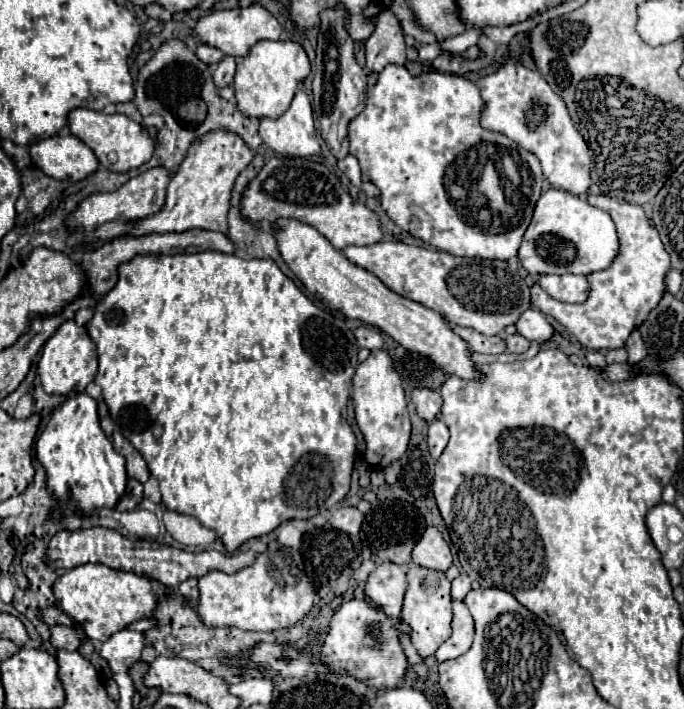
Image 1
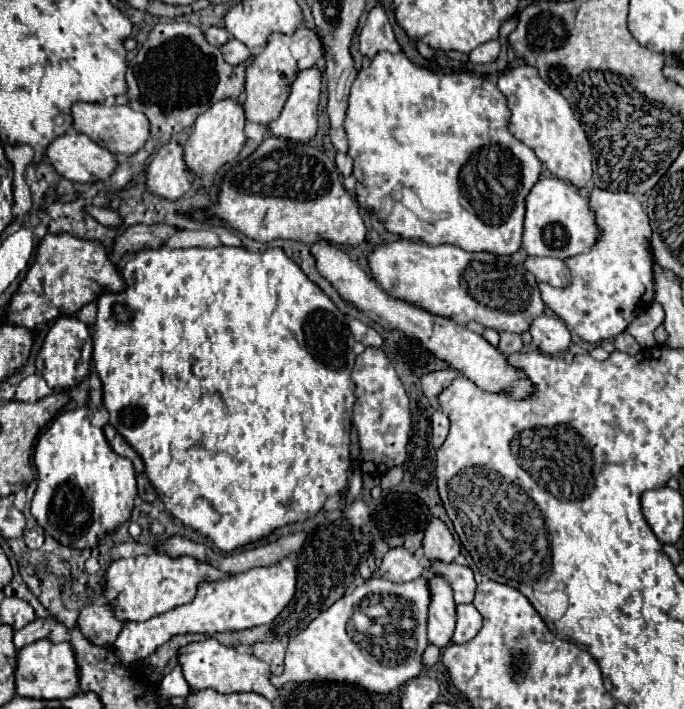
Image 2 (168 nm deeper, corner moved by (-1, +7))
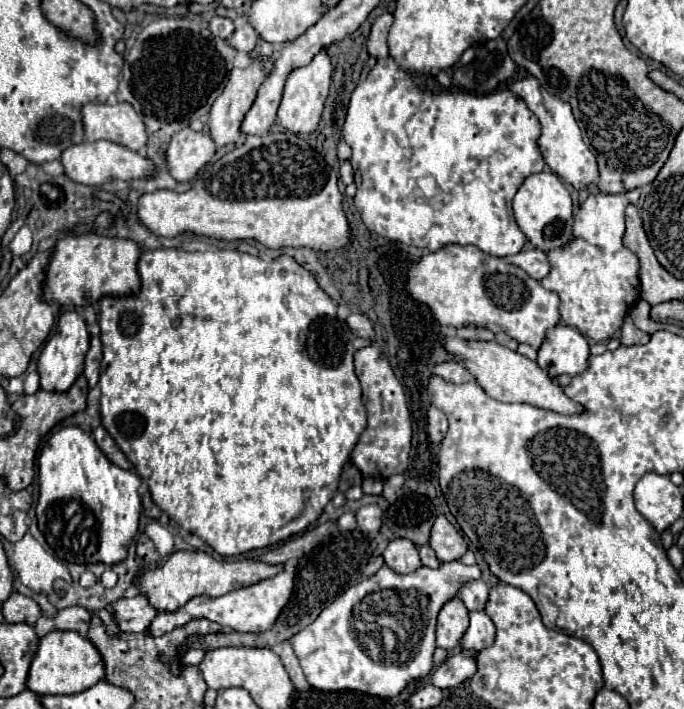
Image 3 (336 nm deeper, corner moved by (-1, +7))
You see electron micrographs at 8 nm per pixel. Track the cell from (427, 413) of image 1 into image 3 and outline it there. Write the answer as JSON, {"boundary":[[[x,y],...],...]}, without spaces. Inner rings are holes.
{"boundary":[[[445,361],[445,363],[441,363],[441,365],[435,365],[435,367],[433,367],[433,373],[439,375],[439,377],[443,377],[443,379],[449,381],[449,383],[473,381],[473,375],[471,375],[467,369],[463,369],[457,361]]]}

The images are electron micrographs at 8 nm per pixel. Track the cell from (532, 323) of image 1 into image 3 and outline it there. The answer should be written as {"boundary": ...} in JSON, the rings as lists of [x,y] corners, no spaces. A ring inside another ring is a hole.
{"boundary":[[[569,325],[551,327],[537,351],[537,365],[549,375],[579,375],[587,367],[587,359],[587,339]]]}

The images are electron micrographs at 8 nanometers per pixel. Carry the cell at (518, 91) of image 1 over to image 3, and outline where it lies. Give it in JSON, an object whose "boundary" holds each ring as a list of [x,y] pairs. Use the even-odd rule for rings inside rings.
{"boundary":[[[527,75],[525,79],[519,79],[509,85],[509,91],[513,91],[519,99],[525,101],[529,111],[533,111],[541,123],[541,135],[537,137],[537,145],[541,147],[541,155],[551,171],[555,171],[565,183],[573,185],[575,189],[583,189],[589,183],[595,183],[599,177],[597,163],[589,147],[583,143],[581,129],[571,113],[571,105],[563,99],[557,99],[555,95],[549,95],[545,87],[539,85],[539,81],[533,75]]]}

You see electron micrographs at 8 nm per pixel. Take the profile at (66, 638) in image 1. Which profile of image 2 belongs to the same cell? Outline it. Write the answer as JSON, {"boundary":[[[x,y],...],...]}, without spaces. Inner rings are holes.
{"boundary":[[[95,601],[81,611],[77,625],[91,643],[97,643],[99,647],[111,647],[121,633],[123,621],[115,617],[115,611],[109,603]]]}

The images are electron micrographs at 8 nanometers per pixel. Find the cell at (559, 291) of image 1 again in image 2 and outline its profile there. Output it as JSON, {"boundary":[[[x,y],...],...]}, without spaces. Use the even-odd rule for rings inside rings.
{"boundary":[[[527,257],[525,267],[535,275],[541,283],[549,283],[553,287],[567,287],[569,285],[569,271],[565,271],[565,263],[553,257]]]}

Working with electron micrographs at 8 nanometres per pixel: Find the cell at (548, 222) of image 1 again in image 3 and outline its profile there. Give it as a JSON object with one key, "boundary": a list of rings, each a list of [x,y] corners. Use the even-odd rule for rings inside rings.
{"boundary":[[[551,171],[529,175],[513,199],[513,213],[519,229],[541,251],[563,247],[573,237],[573,201],[561,179]]]}

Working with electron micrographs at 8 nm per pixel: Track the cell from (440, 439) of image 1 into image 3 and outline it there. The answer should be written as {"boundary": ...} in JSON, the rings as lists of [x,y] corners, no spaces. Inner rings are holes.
{"boundary":[[[431,407],[429,413],[427,413],[427,417],[429,417],[429,425],[427,425],[429,439],[431,439],[435,445],[439,445],[439,443],[443,441],[445,433],[447,433],[447,417],[445,417],[445,413],[439,411],[437,407]]]}

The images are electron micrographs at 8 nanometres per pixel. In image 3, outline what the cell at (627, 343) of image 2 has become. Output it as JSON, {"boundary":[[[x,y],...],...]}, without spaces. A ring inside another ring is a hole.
{"boundary":[[[627,315],[627,317],[625,317],[625,325],[623,325],[623,329],[621,329],[619,339],[621,339],[621,343],[623,343],[623,345],[645,345],[645,343],[649,341],[649,335],[647,335],[647,333],[643,333],[641,329],[637,329],[637,327],[633,325],[631,317]]]}

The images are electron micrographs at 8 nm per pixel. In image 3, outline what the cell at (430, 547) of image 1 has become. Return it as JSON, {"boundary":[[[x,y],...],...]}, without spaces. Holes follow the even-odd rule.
{"boundary":[[[439,515],[431,527],[431,537],[429,537],[429,545],[435,551],[437,559],[441,563],[447,561],[457,561],[465,555],[467,551],[467,543],[463,541],[463,537],[457,533],[457,529],[445,519],[445,515]]]}

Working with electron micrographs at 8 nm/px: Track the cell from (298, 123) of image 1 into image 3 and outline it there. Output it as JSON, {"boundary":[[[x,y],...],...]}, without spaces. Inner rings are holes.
{"boundary":[[[325,51],[317,53],[307,67],[299,67],[299,69],[293,69],[289,73],[289,77],[285,81],[283,101],[281,101],[279,113],[277,113],[277,121],[281,127],[285,127],[291,133],[313,133],[317,129],[325,99],[329,93],[331,73],[333,73],[333,67],[331,67],[329,55]]]}

